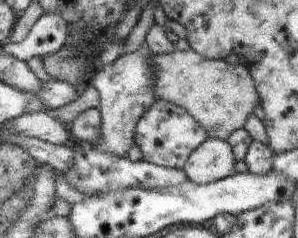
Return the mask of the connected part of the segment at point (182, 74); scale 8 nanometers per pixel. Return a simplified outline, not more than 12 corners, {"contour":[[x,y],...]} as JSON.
{"contour":[[153,54],[156,99],[226,140],[261,103],[243,62]]}

